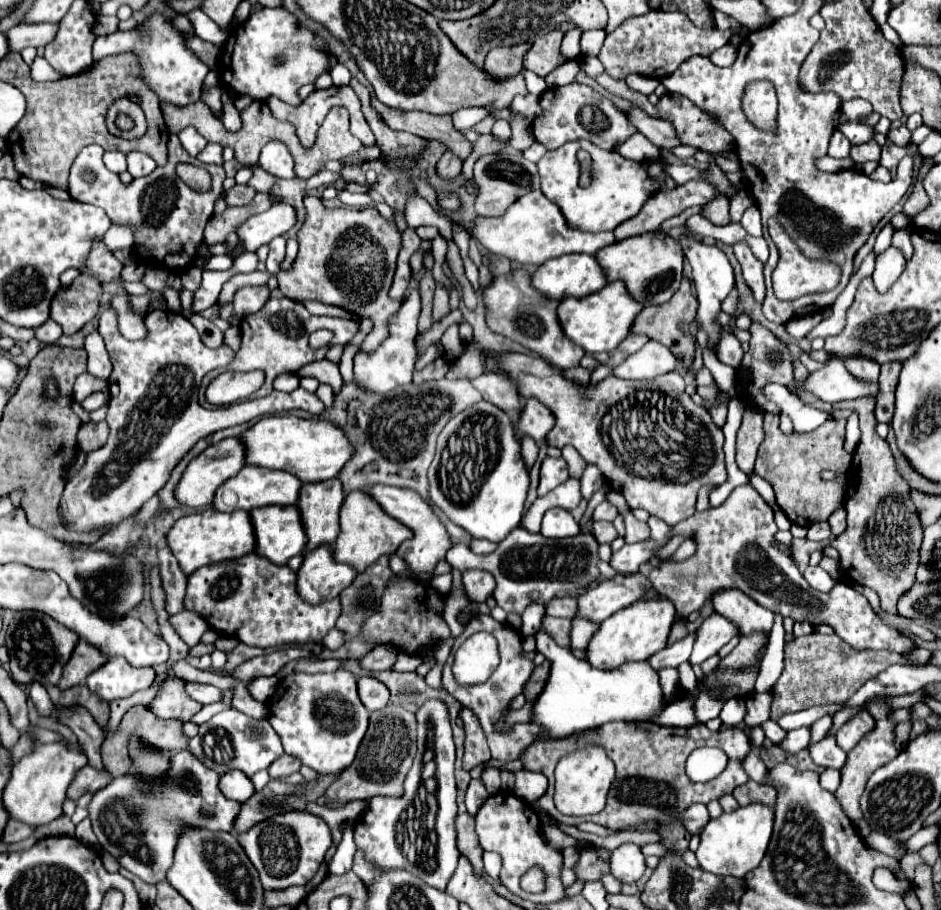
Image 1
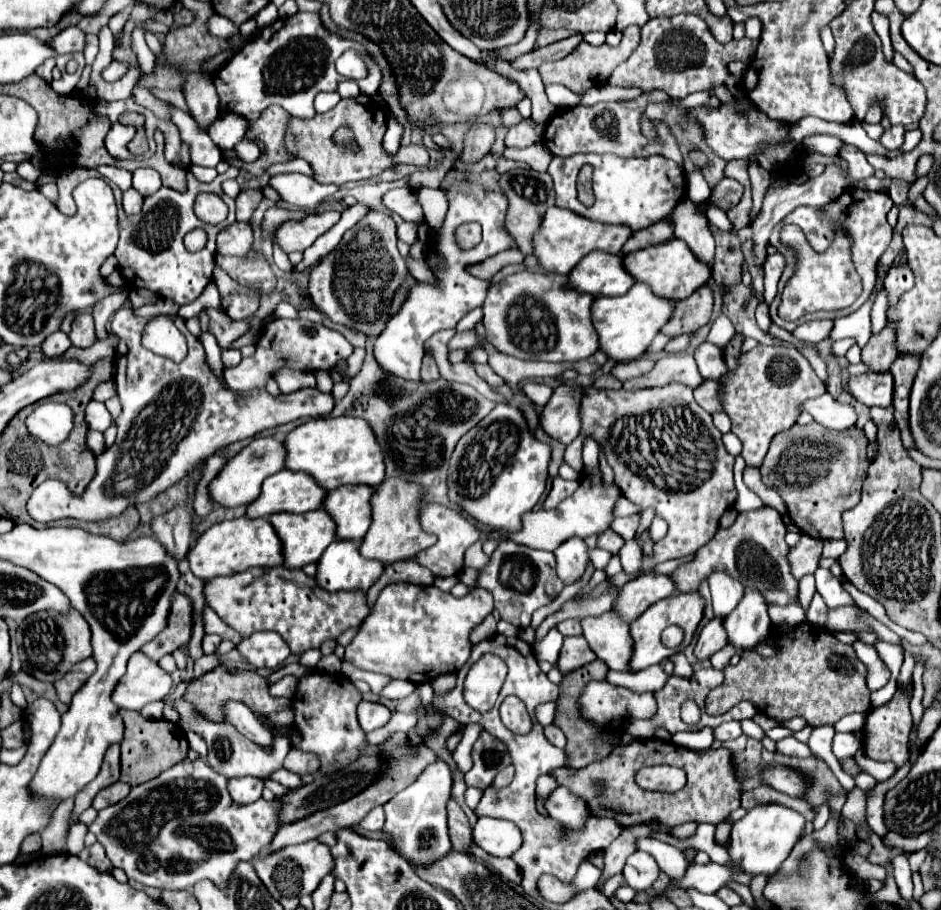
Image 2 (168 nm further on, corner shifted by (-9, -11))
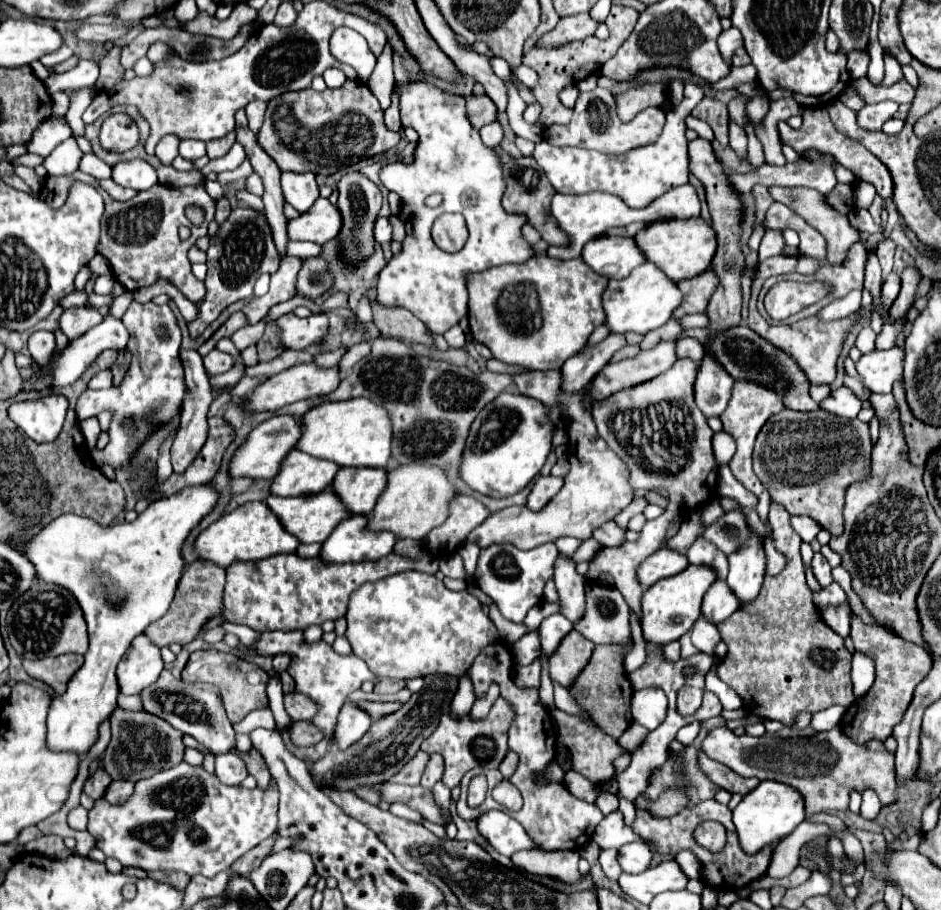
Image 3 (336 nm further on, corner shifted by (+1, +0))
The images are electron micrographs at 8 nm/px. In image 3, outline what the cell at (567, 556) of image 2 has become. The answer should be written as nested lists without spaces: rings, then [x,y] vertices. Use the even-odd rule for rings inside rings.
[[[563,554],[555,560],[553,578],[559,594],[559,614],[577,624],[585,612],[585,578],[577,574],[575,562]]]

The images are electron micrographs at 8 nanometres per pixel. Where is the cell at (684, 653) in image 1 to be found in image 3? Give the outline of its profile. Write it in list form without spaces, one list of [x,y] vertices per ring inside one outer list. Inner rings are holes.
[[[717,580],[711,584],[703,598],[703,612],[701,616],[707,618],[713,624],[719,624],[727,620],[741,604],[737,602],[737,596],[733,590],[729,590],[729,584],[725,580]]]

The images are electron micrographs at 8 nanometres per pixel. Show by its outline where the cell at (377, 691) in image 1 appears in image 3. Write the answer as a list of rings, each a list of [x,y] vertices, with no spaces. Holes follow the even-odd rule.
[[[347,702],[337,718],[337,730],[333,732],[331,742],[339,750],[345,750],[353,742],[359,742],[359,738],[363,738],[369,726],[371,726],[371,718],[363,710],[357,710],[357,706]]]

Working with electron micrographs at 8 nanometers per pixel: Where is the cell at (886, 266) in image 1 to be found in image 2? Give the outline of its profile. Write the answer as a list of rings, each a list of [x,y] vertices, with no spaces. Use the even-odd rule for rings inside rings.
[[[879,291],[877,301],[871,309],[871,331],[879,333],[885,323],[887,323],[887,293]]]

